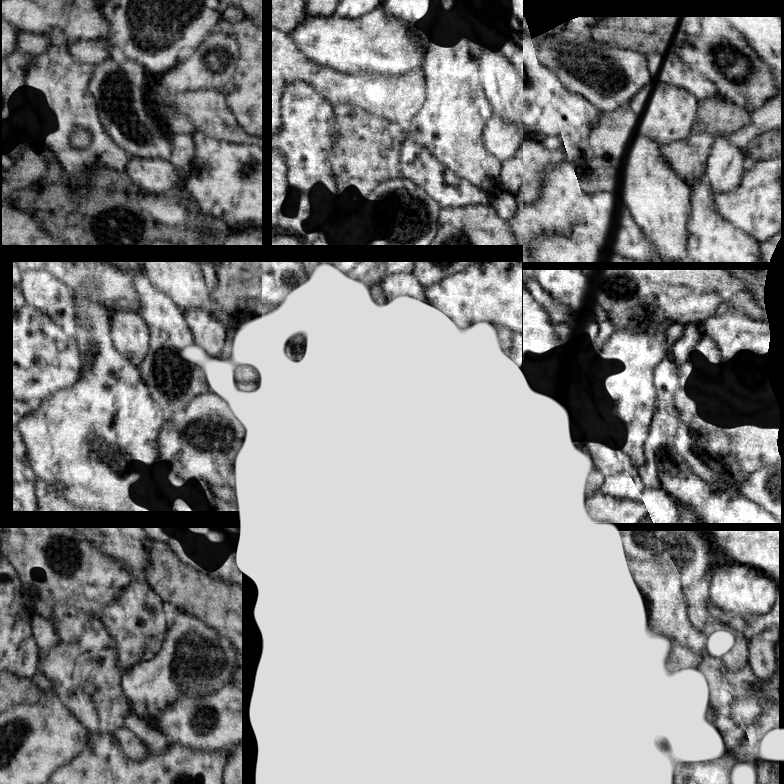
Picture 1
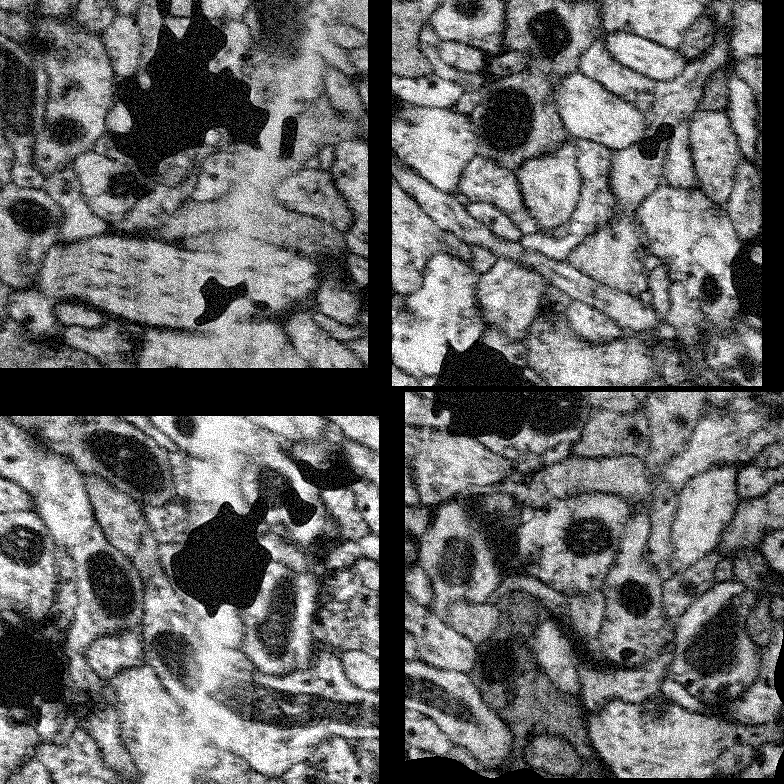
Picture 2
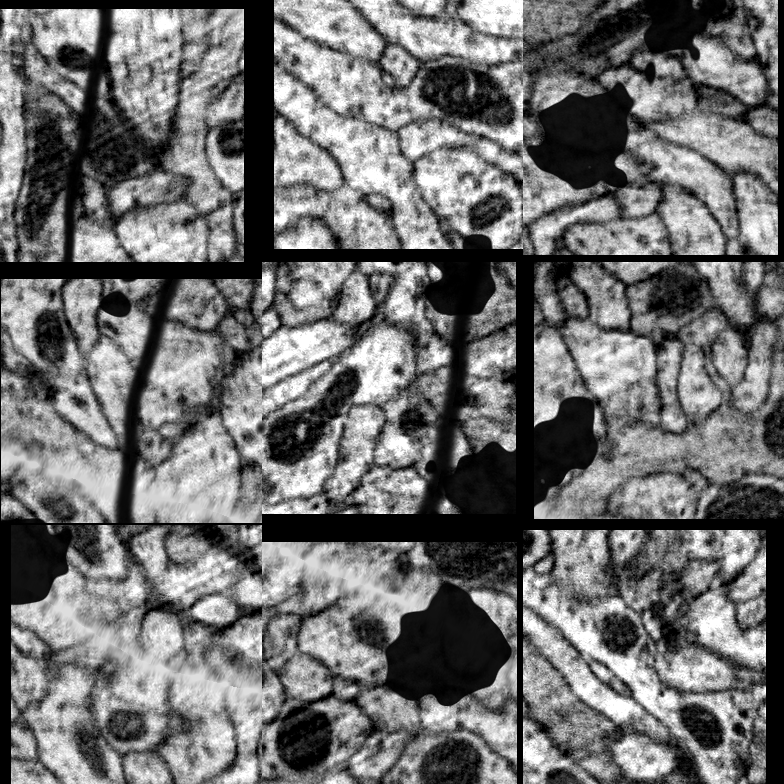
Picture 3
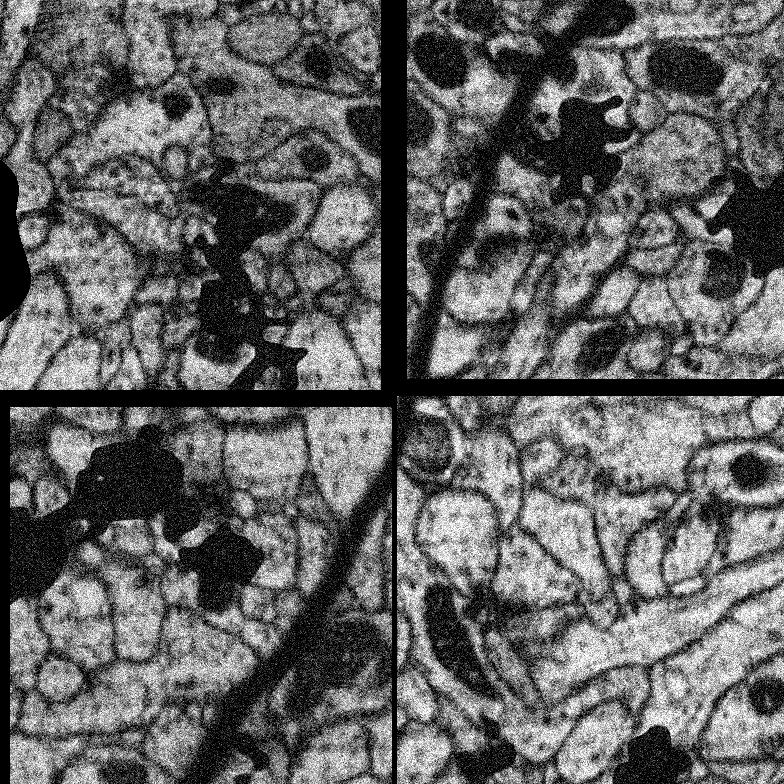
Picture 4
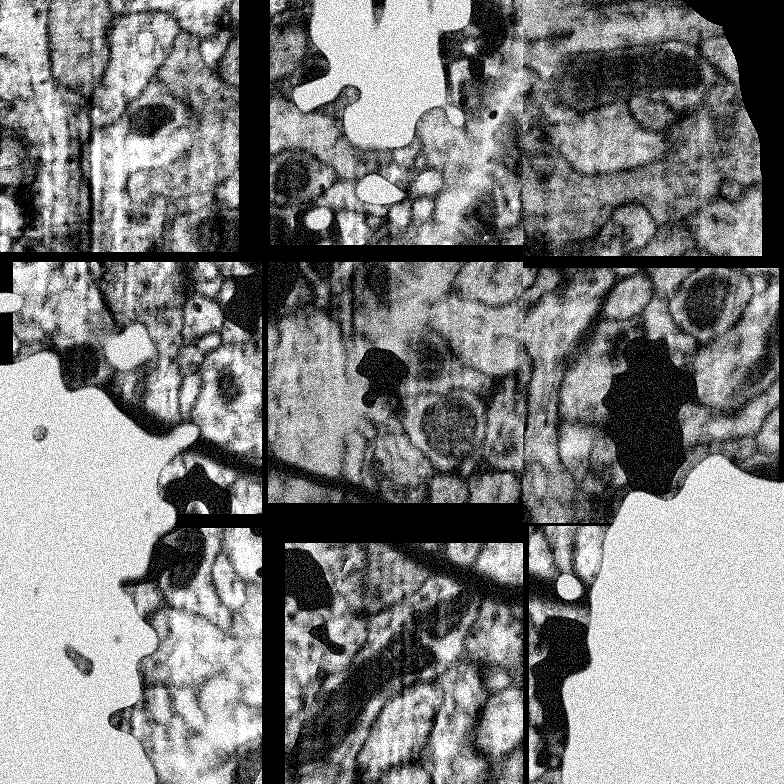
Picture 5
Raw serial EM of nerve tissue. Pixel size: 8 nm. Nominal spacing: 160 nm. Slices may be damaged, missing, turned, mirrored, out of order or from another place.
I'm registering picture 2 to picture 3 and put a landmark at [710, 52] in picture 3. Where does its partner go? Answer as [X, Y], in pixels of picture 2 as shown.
[753, 103]

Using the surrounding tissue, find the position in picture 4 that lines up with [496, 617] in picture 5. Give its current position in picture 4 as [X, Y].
[446, 647]

